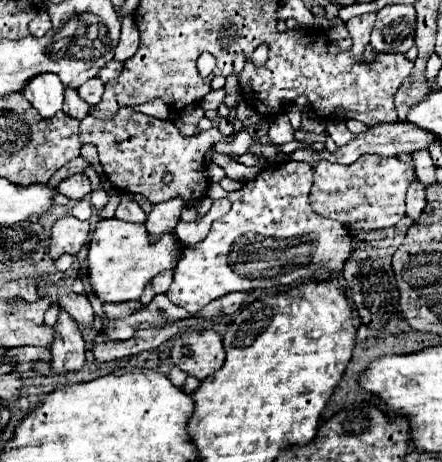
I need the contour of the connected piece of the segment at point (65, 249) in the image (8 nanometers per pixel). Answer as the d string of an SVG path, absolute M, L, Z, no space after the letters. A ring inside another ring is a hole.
M65 216L57 220L51 228L49 256L57 260L61 254L77 254L89 234L89 222L81 222L75 216Z

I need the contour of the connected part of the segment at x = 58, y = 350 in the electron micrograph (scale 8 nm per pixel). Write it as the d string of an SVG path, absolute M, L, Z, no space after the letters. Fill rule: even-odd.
M61 310L55 330L55 342L51 346L53 372L79 372L85 366L85 340L81 338L77 324L71 320L69 314Z

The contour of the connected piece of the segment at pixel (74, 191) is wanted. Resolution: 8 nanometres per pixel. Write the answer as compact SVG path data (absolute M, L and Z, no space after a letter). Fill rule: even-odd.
M73 174L71 178L63 180L57 188L59 194L65 194L67 198L73 198L73 200L81 200L85 198L89 192L91 192L91 182L85 174Z

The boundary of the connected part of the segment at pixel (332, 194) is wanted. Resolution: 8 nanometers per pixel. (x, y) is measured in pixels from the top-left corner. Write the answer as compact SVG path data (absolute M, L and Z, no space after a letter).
M365 154L349 166L323 160L315 168L315 180L309 200L315 212L321 212L321 216L341 222L345 228L381 230L395 226L405 216L405 194L415 178L415 166L403 164L395 156L387 158L377 154Z

